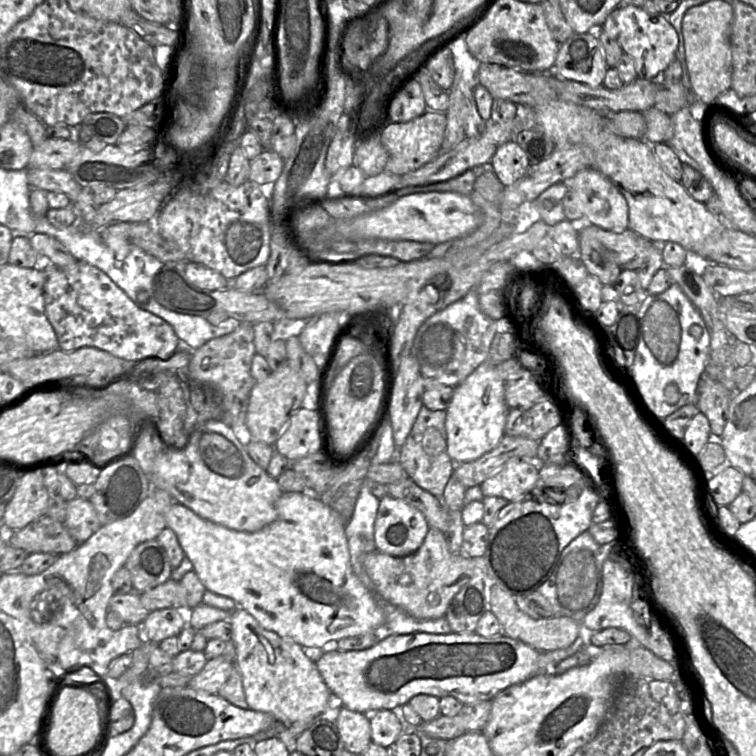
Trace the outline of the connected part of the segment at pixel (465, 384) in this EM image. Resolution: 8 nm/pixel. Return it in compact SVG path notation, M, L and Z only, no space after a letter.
M485 361L454 387L454 394L446 409L445 428L447 453L455 464L479 459L492 451L505 435L510 409L505 402L504 384L496 366Z

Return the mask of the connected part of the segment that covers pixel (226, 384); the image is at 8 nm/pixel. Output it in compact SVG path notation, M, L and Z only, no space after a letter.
M241 322L232 333L214 338L199 347L191 355L188 366L190 377L200 383L212 386L223 406L222 420L238 425L238 416L244 403L248 403L250 393L256 383L251 375L251 366L256 349L253 324Z

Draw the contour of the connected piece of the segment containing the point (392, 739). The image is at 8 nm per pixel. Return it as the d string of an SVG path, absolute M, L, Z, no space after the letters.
M379 710L369 715L372 742L384 748L394 744L406 729L399 712Z

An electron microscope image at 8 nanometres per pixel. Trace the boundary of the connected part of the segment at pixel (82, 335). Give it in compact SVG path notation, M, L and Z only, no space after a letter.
M85 262L70 268L47 265L44 304L59 349L65 352L95 347L137 363L146 358L169 359L178 345L179 338L169 323L139 308L107 274Z

